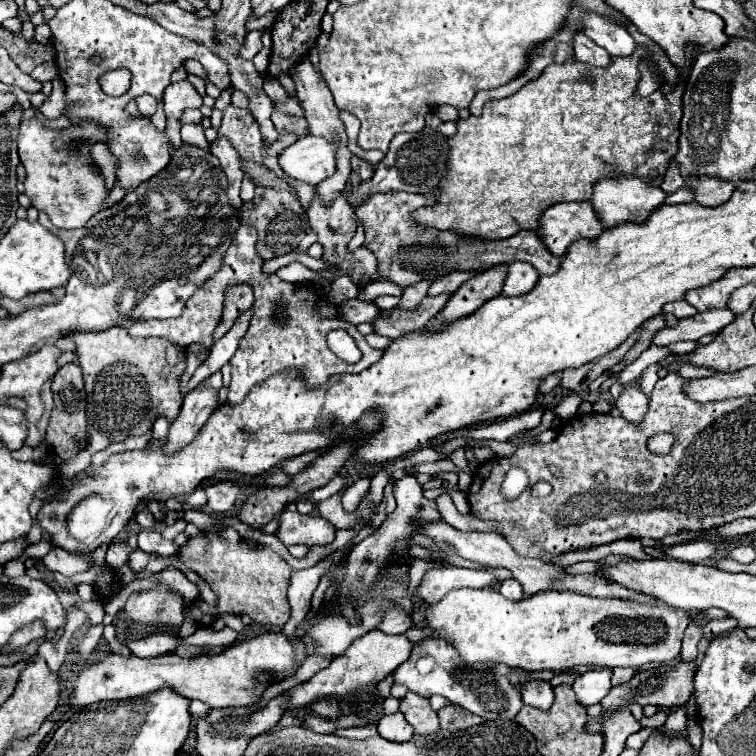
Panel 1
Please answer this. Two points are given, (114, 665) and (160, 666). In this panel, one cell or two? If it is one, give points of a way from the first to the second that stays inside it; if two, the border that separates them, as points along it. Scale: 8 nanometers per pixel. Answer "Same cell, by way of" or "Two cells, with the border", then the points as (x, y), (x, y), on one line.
Same cell, by way of (137, 676)

